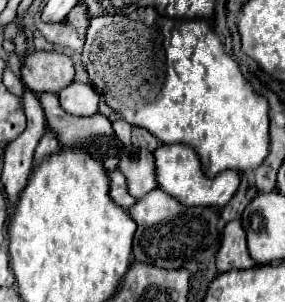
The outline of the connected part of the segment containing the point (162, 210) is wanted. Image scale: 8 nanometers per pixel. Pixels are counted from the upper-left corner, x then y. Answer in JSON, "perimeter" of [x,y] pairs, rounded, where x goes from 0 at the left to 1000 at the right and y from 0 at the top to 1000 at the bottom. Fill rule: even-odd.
{"perimeter":[[[537,626],[523,646],[488,659],[474,685],[453,692],[453,712],[481,738],[481,765],[467,791],[467,851],[488,871],[523,871],[572,891],[635,891],[656,864],[698,858],[726,831],[747,831],[768,805],[768,692],[761,685],[656,685],[565,626]]]}

